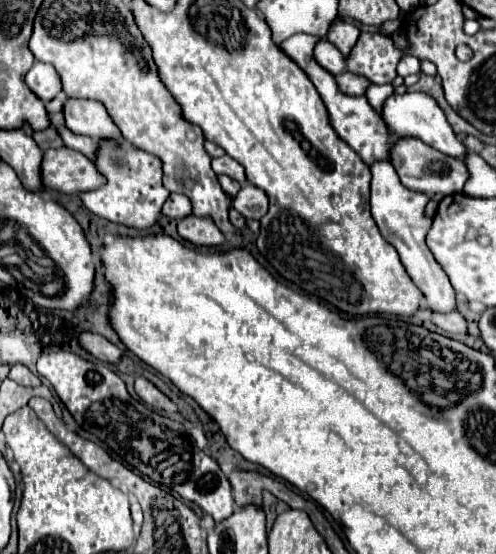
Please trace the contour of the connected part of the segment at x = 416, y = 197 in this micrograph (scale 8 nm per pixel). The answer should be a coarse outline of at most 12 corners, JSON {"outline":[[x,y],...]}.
{"outline":[[371,166],[371,214],[435,312],[455,310],[425,244],[427,196]]}

